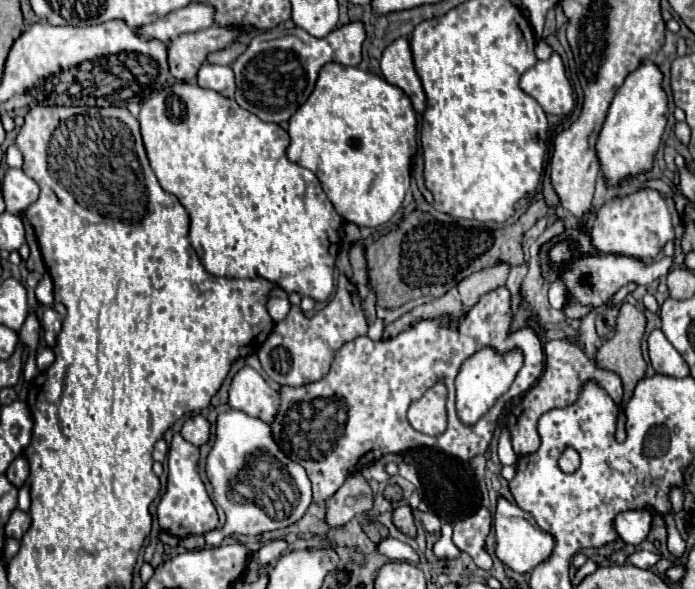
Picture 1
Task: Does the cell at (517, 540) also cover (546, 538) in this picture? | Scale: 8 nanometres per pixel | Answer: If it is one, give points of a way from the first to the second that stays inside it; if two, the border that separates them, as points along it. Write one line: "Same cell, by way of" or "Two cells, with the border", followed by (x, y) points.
Same cell, by way of (532, 539)

